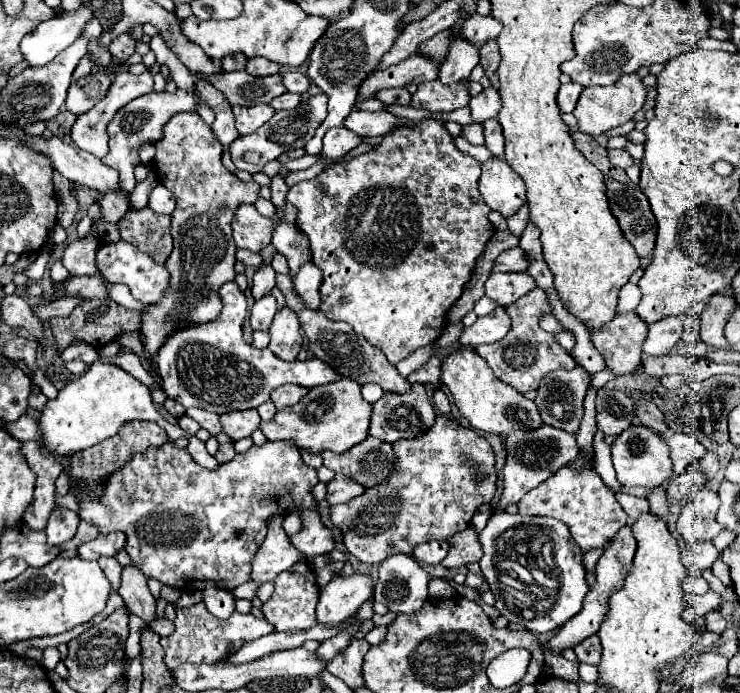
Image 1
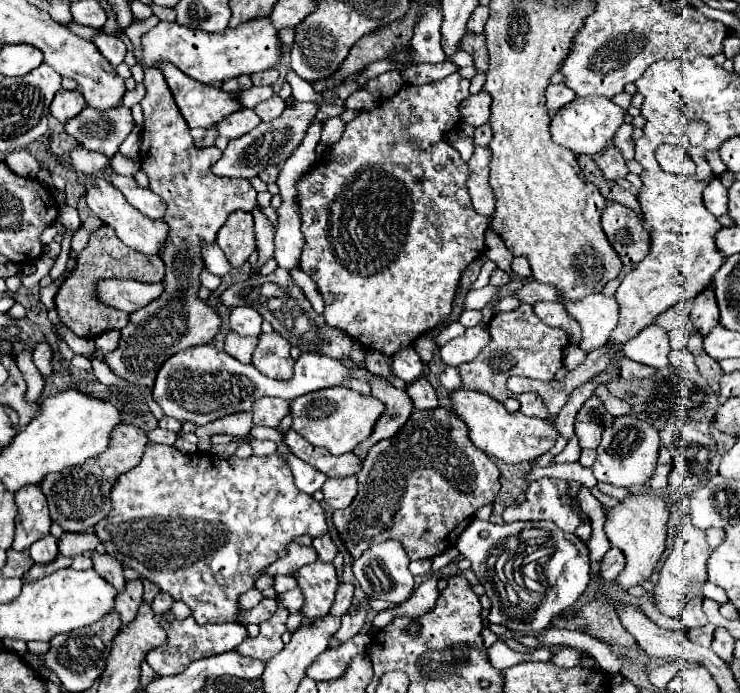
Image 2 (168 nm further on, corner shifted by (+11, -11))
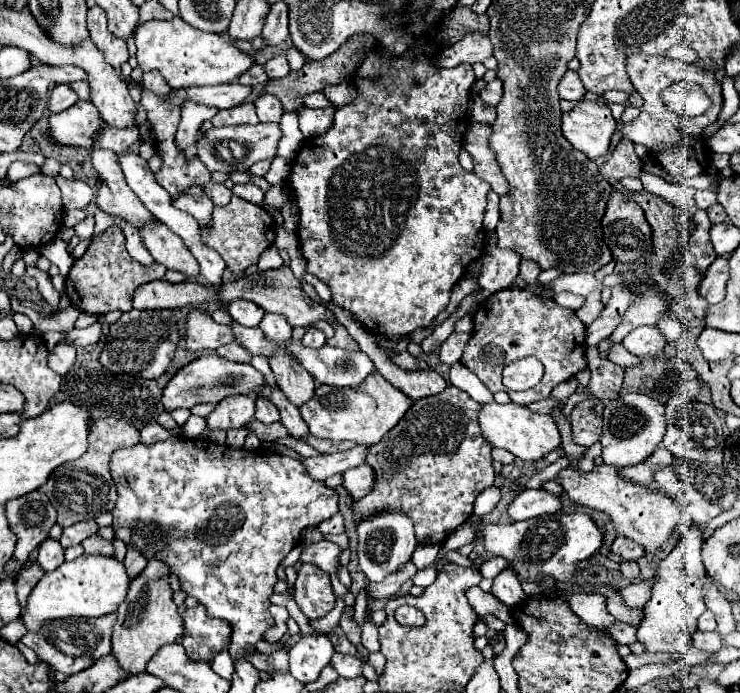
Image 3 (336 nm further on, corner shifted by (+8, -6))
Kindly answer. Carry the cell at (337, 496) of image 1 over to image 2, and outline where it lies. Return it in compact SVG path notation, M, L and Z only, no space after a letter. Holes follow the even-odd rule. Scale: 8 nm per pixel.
M344 476L344 478L328 478L322 486L324 492L324 502L338 510L338 508L348 508L356 496L358 484L356 476Z

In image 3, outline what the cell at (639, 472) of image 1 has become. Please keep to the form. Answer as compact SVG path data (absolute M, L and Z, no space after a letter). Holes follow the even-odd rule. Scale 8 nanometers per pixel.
M627 393L615 401L605 403L603 411L603 461L615 469L637 465L647 459L665 437L665 415L663 405L655 403L651 397L641 393Z

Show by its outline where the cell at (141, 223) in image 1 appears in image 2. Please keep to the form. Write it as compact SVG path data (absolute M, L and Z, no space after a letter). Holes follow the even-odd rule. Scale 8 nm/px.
M100 226L90 234L86 248L76 258L76 268L70 276L62 282L56 294L56 310L62 322L78 336L96 338L104 330L118 330L128 324L128 314L116 308L108 308L96 296L96 284L106 278L120 278L120 280L140 280L140 282L162 282L164 278L164 262L158 256L144 256L132 248L128 248L122 240L118 240L116 232L108 226Z

